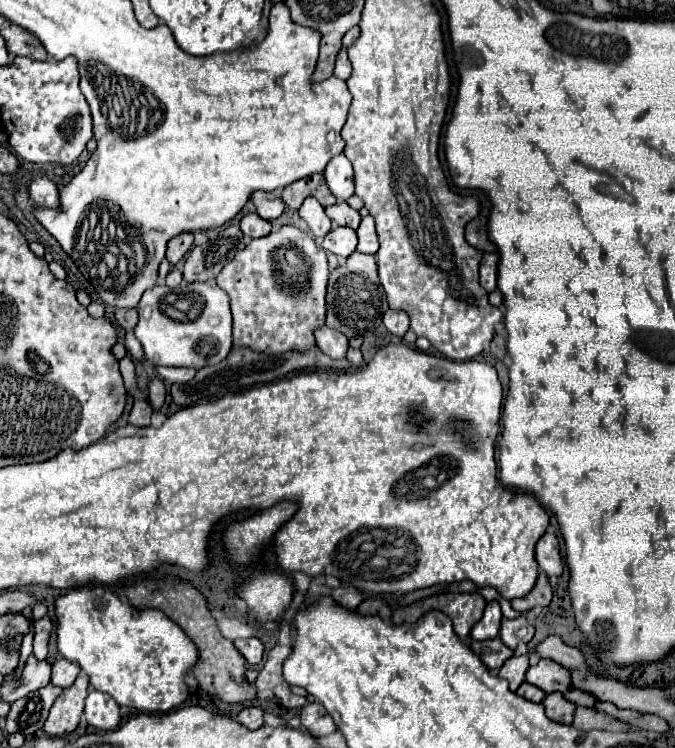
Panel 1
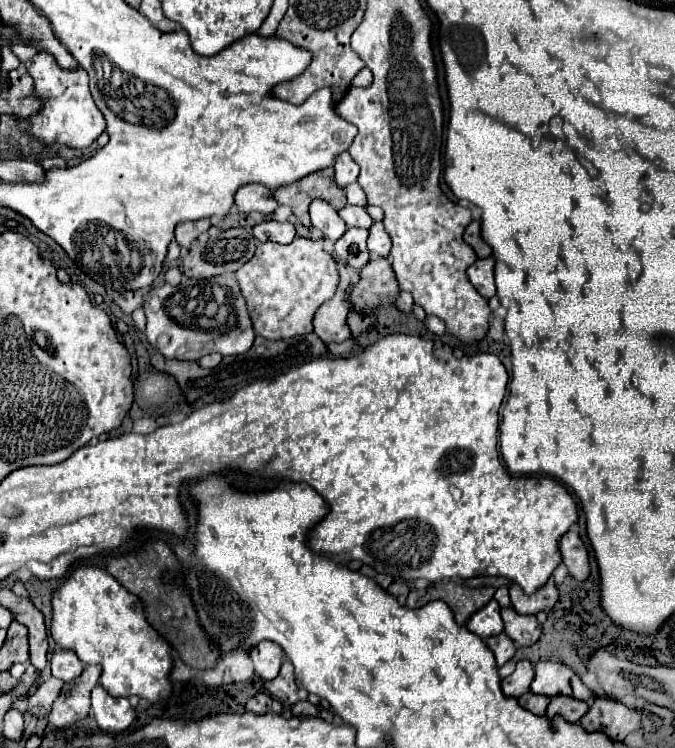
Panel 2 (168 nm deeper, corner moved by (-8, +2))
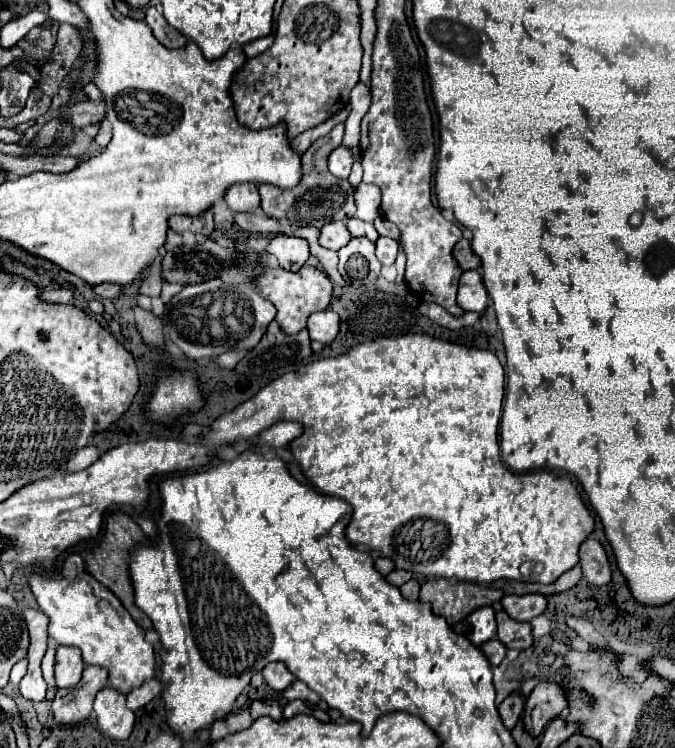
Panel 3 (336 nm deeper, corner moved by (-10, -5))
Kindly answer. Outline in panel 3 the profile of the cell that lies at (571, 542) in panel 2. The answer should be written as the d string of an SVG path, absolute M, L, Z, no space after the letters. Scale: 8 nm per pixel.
M586 539L580 549L580 565L584 571L584 577L592 585L606 585L612 581L612 569L610 559L596 539Z

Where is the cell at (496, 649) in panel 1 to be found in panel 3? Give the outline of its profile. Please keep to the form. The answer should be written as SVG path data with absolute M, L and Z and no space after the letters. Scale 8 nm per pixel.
M490 639L490 641L482 643L480 651L486 655L486 659L492 667L500 665L500 661L506 657L506 647L502 643L498 643L498 639Z

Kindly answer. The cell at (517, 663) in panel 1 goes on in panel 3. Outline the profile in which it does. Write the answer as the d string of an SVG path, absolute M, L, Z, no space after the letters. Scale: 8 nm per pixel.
M512 693L498 707L500 719L502 719L502 723L504 723L506 729L514 729L514 725L518 723L518 719L522 715L522 709L524 709L524 699L526 697L522 697L520 693Z

